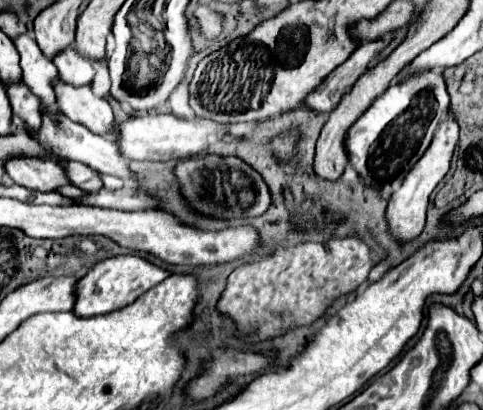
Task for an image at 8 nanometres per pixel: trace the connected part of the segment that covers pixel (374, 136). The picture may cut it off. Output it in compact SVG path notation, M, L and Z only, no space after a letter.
M426 70L418 74L406 74L386 92L382 92L370 108L350 126L346 138L348 156L370 186L390 184L394 178L404 174L422 158L434 130L442 116L450 108L450 96L446 92L446 82L440 70Z

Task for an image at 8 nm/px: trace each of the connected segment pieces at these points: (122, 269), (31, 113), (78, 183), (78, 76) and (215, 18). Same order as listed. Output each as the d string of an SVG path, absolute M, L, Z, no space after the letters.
M126 254L126 256L114 256L98 262L94 270L90 270L80 282L78 282L78 300L74 306L74 314L80 318L90 318L98 314L106 314L118 308L124 308L132 304L140 294L150 290L152 286L160 284L164 278L168 278L170 272L162 266L156 266L148 262L146 258Z
M22 80L8 84L6 94L8 94L10 106L12 106L12 114L16 118L26 120L26 124L30 124L30 128L34 128L34 124L40 124L40 120L38 120L40 98L34 96Z
M66 162L66 166L62 166L66 178L70 180L72 186L80 188L80 190L94 190L100 188L100 174L96 174L92 168L86 168L86 164L78 164L78 162Z
M74 46L58 52L52 58L52 62L58 68L60 80L66 84L82 86L82 84L90 84L90 80L94 78L94 68L92 68L90 60L84 58Z
M198 6L196 8L196 12L194 12L194 16L198 18L198 24L200 24L200 32L202 32L202 36L204 38L218 38L220 34L222 34L222 30L224 30L224 26L222 26L222 16L218 14L218 12L214 12L214 10L210 10L208 6Z

